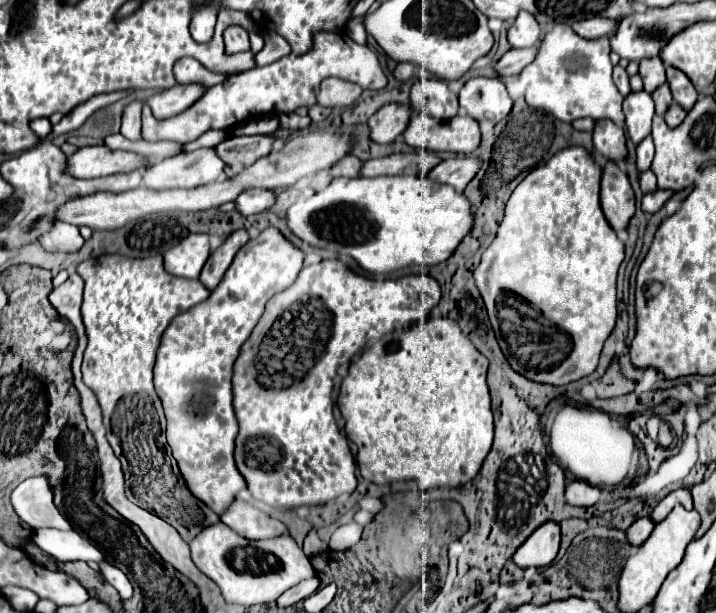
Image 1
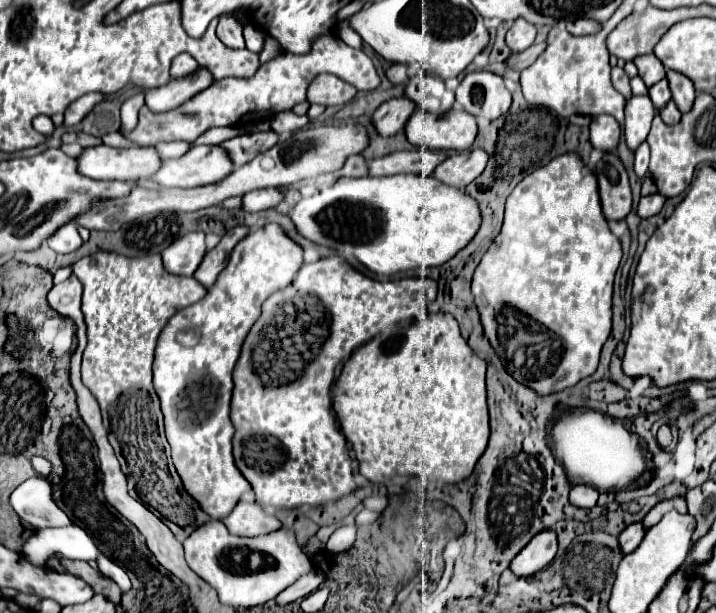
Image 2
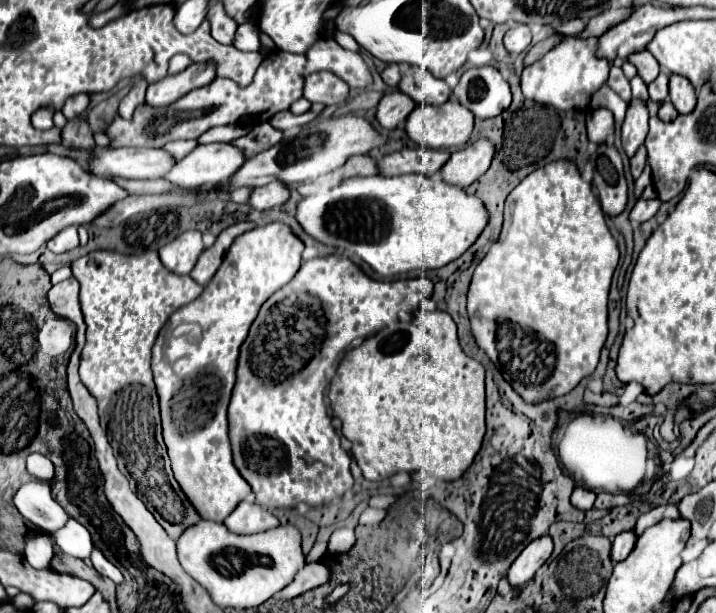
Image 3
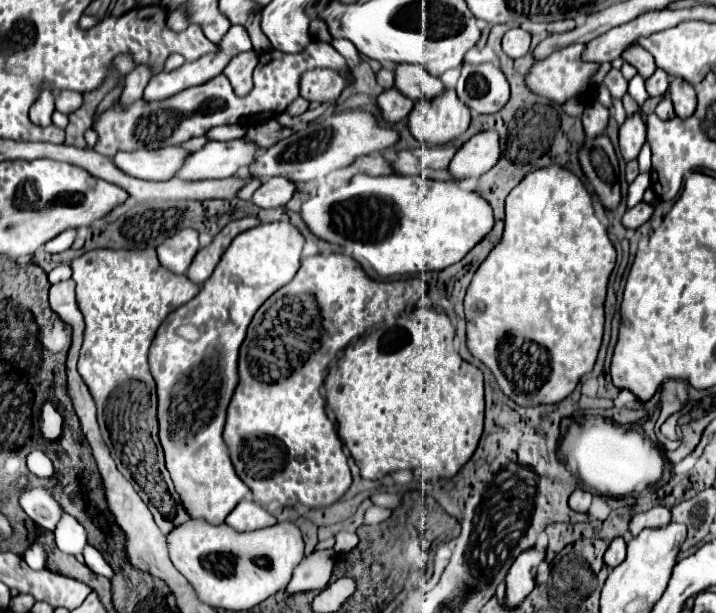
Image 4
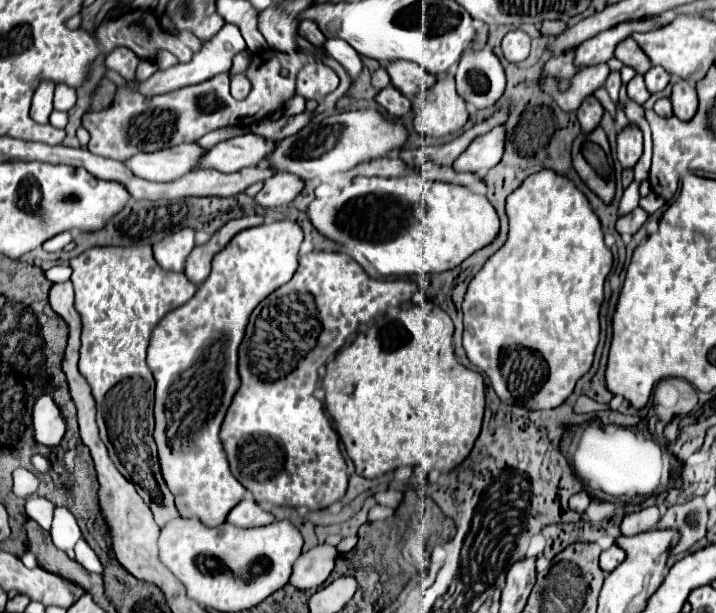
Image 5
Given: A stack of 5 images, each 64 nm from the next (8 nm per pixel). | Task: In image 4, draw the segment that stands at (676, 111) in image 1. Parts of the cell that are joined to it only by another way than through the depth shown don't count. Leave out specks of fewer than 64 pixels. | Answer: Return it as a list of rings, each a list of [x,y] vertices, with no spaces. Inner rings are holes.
[[[664,96],[662,98],[662,102],[658,104],[658,108],[656,108],[656,114],[658,114],[658,118],[662,118],[662,120],[672,120],[676,114],[674,114],[674,108],[672,108],[672,100],[668,98],[668,96]]]

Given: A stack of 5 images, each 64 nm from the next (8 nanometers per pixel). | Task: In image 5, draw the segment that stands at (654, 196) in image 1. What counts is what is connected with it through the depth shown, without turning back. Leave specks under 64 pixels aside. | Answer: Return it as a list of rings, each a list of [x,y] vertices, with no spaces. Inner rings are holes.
[[[638,206],[638,208],[632,210],[630,214],[618,218],[618,222],[616,222],[616,230],[618,230],[620,234],[636,234],[638,228],[646,222],[646,218],[648,218],[648,212],[646,212],[644,208]]]

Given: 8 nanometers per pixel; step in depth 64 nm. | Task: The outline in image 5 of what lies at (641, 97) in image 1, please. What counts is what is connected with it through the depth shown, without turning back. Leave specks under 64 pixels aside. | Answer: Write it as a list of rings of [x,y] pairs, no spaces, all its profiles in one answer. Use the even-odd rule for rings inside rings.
[[[630,122],[618,132],[618,160],[624,168],[632,168],[642,156],[642,130]]]

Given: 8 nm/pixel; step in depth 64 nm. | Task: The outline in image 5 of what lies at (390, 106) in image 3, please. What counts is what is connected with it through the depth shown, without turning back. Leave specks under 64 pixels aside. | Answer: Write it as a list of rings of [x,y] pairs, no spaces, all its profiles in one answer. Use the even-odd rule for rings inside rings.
[[[388,86],[388,88],[380,90],[378,96],[376,96],[376,102],[378,102],[382,108],[386,108],[386,112],[388,112],[390,116],[396,116],[396,118],[400,118],[400,116],[404,116],[406,112],[412,110],[410,98],[406,98],[406,96],[404,96],[402,92],[398,92],[394,86]]]

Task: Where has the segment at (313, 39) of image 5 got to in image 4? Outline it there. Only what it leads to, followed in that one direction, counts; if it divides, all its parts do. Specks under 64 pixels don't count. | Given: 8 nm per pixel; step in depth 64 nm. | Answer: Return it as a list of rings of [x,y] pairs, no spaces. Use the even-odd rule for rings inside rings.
[[[314,18],[310,24],[310,32],[314,36],[314,40],[322,40],[322,42],[330,42],[332,36],[328,32],[328,24],[322,18]]]

